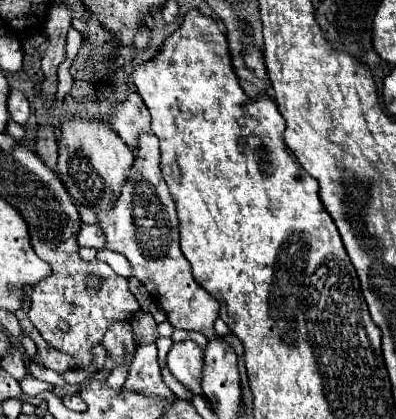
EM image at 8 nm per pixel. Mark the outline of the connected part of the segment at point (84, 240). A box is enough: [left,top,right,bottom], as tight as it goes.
[77,224,105,250]

